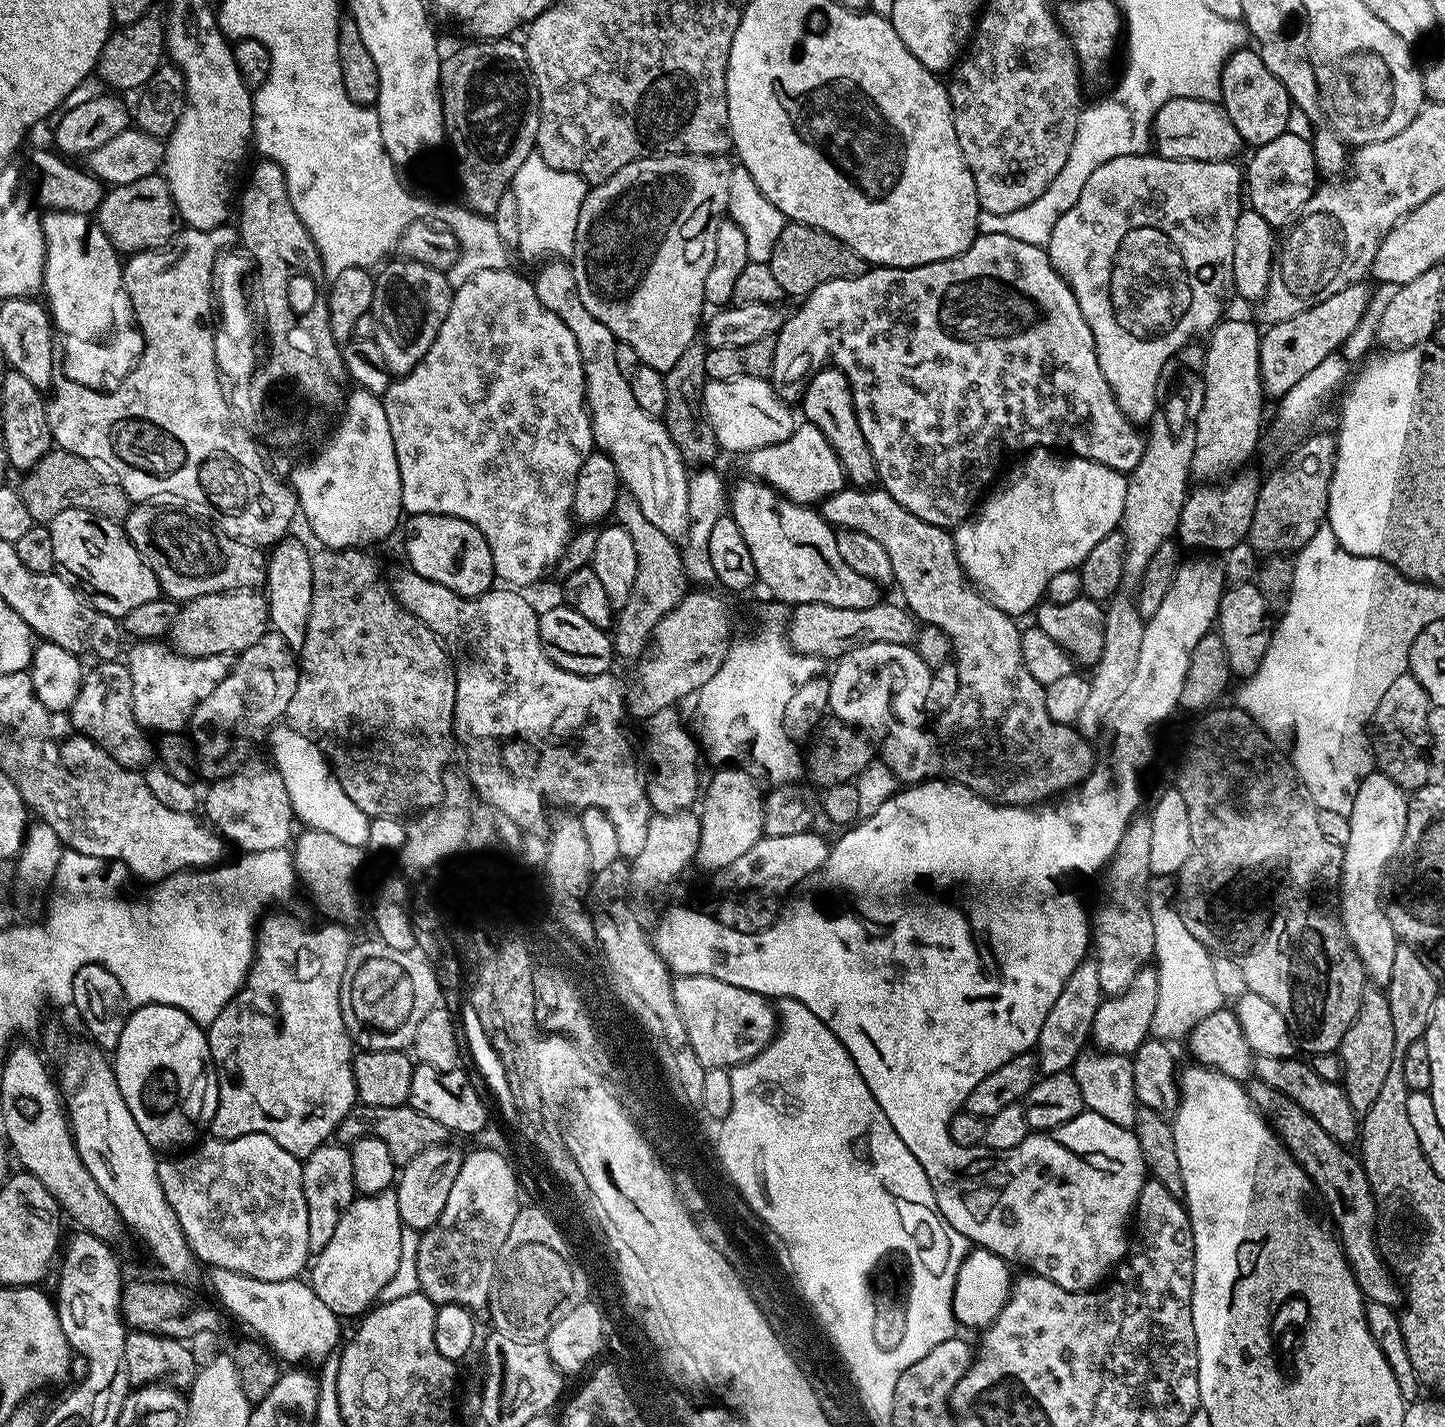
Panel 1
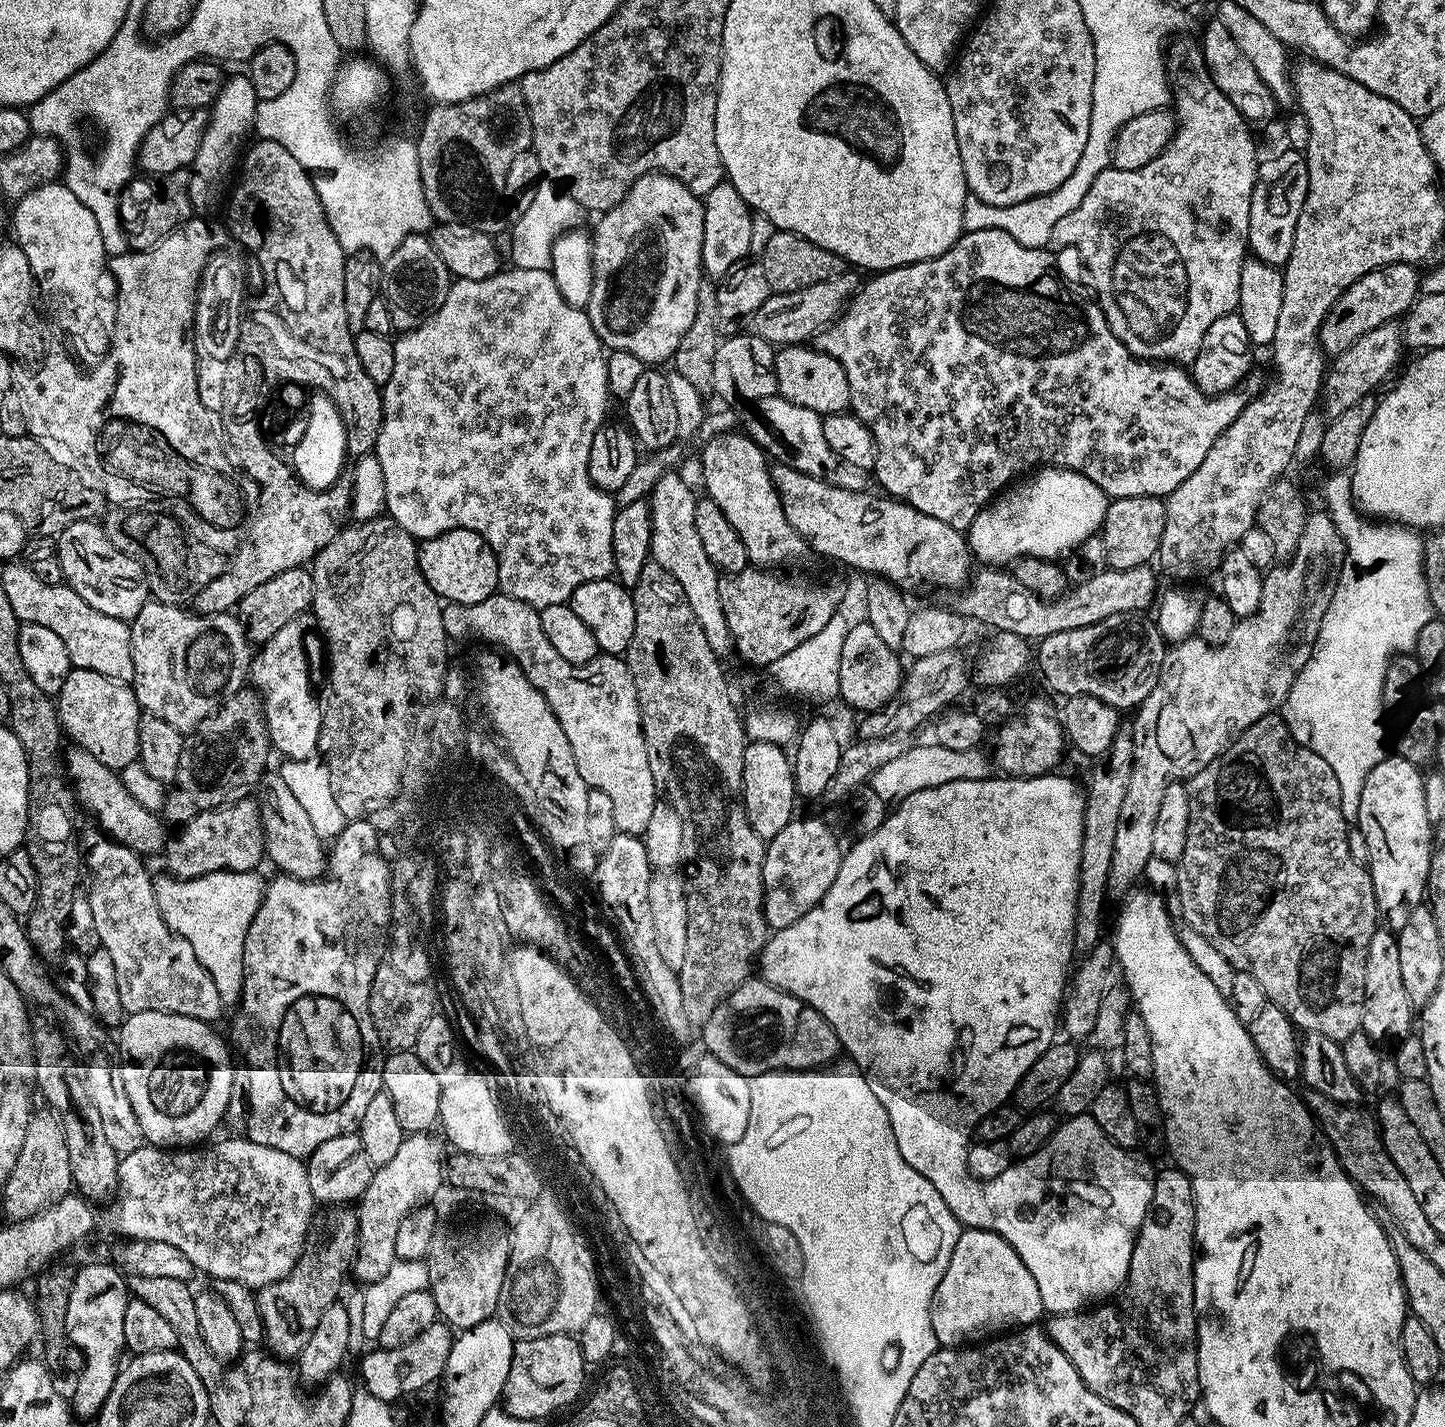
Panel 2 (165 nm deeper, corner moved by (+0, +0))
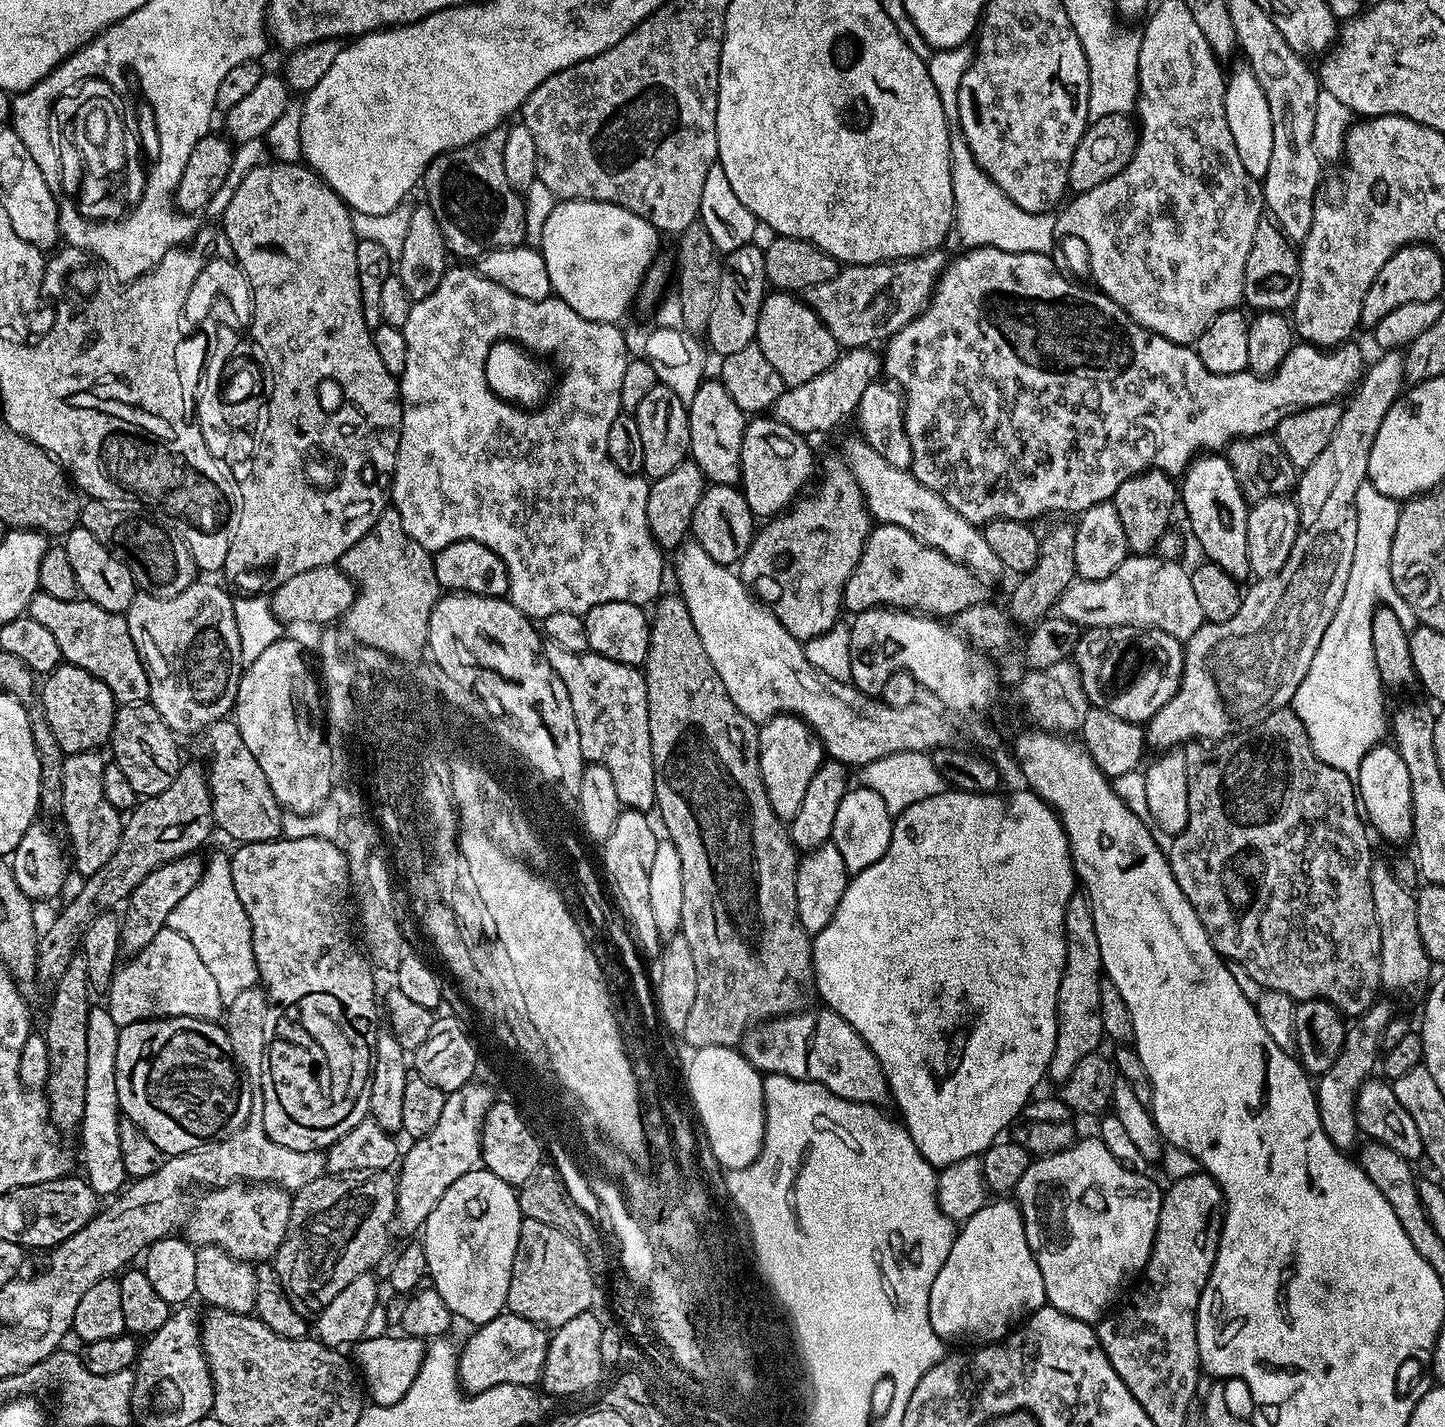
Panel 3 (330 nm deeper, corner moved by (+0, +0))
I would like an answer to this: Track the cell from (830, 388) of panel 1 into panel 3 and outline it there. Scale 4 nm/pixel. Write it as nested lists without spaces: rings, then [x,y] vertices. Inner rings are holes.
[[[772,290],[765,295],[762,302],[762,310],[758,314],[758,330],[754,343],[766,354],[766,359],[774,370],[778,370],[778,375],[782,378],[785,386],[810,382],[812,378],[817,378],[827,370],[842,355],[842,349],[837,344],[834,334],[818,318],[815,307],[811,303],[803,304],[799,295],[791,292],[781,292]]]

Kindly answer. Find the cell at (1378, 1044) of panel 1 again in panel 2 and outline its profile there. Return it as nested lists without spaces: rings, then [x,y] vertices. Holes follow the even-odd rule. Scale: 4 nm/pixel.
[[[1378,930],[1370,938],[1370,950],[1366,950],[1366,990],[1362,1006],[1360,1027],[1377,1046],[1395,1046],[1414,1032],[1414,1009],[1407,990],[1402,987],[1402,973],[1398,959],[1396,932]]]

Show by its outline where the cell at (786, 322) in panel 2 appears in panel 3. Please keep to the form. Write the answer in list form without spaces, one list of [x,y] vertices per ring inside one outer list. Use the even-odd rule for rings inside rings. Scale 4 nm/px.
[[[937,250],[935,252],[923,252],[920,256],[913,256],[911,258],[905,258],[903,260],[886,260],[883,264],[850,264],[841,267],[840,273],[834,278],[830,278],[830,282],[822,282],[818,291],[815,293],[816,300],[814,299],[814,307],[818,318],[826,325],[830,330],[830,334],[834,334],[837,344],[841,349],[847,350],[851,348],[867,348],[875,345],[875,340],[881,340],[881,342],[887,342],[892,339],[894,334],[898,334],[905,326],[912,320],[916,320],[925,312],[930,301],[933,299],[934,293],[938,288],[938,281],[946,267],[946,259],[944,260],[943,251]]]

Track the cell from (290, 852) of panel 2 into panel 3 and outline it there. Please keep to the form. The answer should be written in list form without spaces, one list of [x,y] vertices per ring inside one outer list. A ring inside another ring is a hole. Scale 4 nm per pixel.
[[[225,718],[214,722],[205,728],[202,733],[204,744],[208,747],[208,760],[206,759],[206,771],[208,773],[208,789],[212,792],[212,818],[217,829],[220,828],[240,844],[253,844],[263,840],[274,840],[281,835],[280,803],[274,798],[270,786],[266,782],[266,774],[262,774],[262,766],[250,754],[246,742],[242,742],[242,734],[238,734],[238,726],[235,719]]]

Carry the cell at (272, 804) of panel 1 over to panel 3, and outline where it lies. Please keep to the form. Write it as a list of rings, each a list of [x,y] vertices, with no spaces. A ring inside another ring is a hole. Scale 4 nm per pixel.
[[[193,854],[166,862],[150,870],[150,874],[146,874],[146,878],[142,878],[138,886],[134,886],[126,901],[128,909],[122,912],[120,926],[120,946],[125,953],[138,953],[152,943],[167,925],[174,906],[178,906],[178,902],[182,902],[182,898],[186,898],[186,894],[190,894],[190,890],[200,884],[206,867],[205,861],[200,861],[200,858],[199,855]]]

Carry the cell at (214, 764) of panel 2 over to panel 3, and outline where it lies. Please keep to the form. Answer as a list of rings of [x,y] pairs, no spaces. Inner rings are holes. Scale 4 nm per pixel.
[[[181,763],[178,774],[162,794],[143,797],[136,807],[127,813],[122,838],[114,858],[92,876],[83,881],[80,893],[57,914],[48,929],[41,931],[36,943],[36,980],[54,982],[66,974],[66,966],[77,955],[84,939],[86,926],[111,909],[112,904],[127,901],[128,895],[158,866],[182,856],[199,853],[200,847],[214,832],[212,818],[212,792],[208,789],[208,773],[205,765]]]

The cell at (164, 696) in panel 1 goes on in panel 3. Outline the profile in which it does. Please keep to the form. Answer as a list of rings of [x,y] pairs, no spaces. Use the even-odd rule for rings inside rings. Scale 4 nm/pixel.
[[[203,582],[192,584],[186,590],[182,590],[182,594],[174,594],[174,598],[158,598],[142,591],[137,591],[136,595],[132,597],[126,619],[130,626],[130,638],[134,638],[134,646],[142,658],[144,669],[148,675],[148,700],[154,706],[154,710],[158,710],[158,714],[162,714],[162,722],[166,722],[166,726],[170,726],[172,732],[177,734],[183,734],[183,732],[203,733],[205,728],[214,722],[225,719],[235,709],[238,682],[242,671],[242,642],[238,642],[238,622],[234,618],[232,601],[233,597],[227,596],[218,585],[203,584]]]

